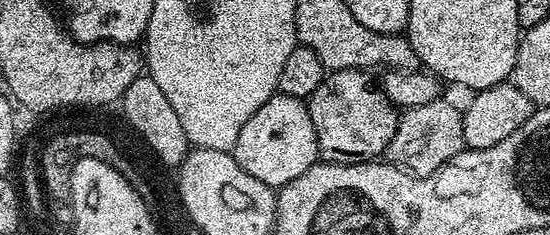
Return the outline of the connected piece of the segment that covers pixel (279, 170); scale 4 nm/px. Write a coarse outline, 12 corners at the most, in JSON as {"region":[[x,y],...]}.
{"region":[[276,92],[241,127],[233,156],[268,187],[321,154],[308,102]]}

